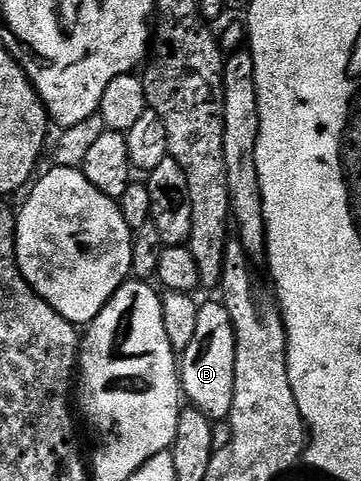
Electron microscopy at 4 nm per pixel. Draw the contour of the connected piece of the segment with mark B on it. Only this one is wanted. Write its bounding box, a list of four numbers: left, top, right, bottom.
[180,301,236,420]

